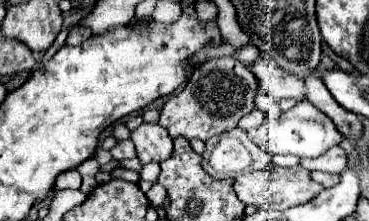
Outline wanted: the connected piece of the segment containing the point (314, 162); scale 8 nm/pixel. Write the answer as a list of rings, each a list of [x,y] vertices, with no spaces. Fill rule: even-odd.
[[[333,146],[331,150],[327,150],[323,156],[319,158],[303,158],[301,166],[307,170],[323,170],[329,174],[335,172],[343,172],[343,168],[347,168],[347,154],[341,146]]]

